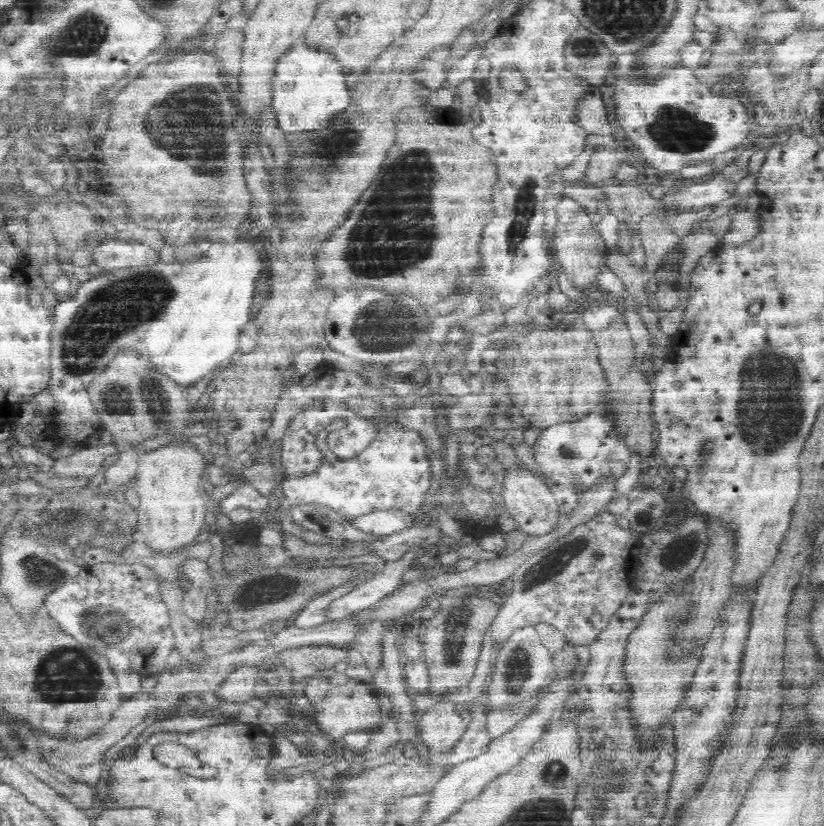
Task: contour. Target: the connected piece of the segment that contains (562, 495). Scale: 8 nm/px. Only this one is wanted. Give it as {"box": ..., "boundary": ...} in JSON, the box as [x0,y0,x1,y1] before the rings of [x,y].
{"box":[532,404,631,512],"boundary":[[[600,404],[592,412],[576,422],[561,422],[543,429],[532,445],[535,449],[535,460],[541,467],[541,473],[546,478],[545,482],[550,486],[559,504],[561,512],[568,512],[576,506],[578,497],[572,489],[572,482],[580,479],[584,483],[594,483],[600,475],[616,475],[620,478],[627,470],[626,462],[631,455],[631,448],[627,445],[626,435],[619,429],[617,422],[614,422],[614,408],[610,404]]]}

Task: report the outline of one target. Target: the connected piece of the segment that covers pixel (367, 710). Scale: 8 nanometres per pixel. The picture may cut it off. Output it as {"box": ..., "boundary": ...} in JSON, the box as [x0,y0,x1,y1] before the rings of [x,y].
{"box":[313,680,382,740],"boundary":[[[349,680],[346,686],[332,686],[330,692],[327,694],[328,696],[325,695],[320,702],[315,703],[316,718],[318,718],[320,724],[315,725],[313,728],[322,726],[322,730],[326,730],[326,732],[332,736],[332,739],[336,738],[336,740],[339,740],[340,738],[338,738],[338,736],[344,736],[346,731],[350,732],[350,730],[358,730],[358,728],[370,728],[370,724],[380,722],[380,718],[382,718],[382,716],[378,716],[380,709],[378,700],[370,696],[370,692],[366,690],[366,686],[363,684],[354,684],[354,681]]]}

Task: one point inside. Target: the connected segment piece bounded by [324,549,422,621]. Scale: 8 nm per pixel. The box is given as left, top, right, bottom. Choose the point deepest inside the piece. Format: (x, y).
(368, 593)

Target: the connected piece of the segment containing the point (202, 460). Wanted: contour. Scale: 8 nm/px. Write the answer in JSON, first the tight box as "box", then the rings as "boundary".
{"box":[134,443,209,557],"boundary":[[[190,443],[170,444],[170,446],[159,447],[155,450],[145,452],[140,457],[137,477],[134,480],[135,490],[140,498],[138,504],[138,534],[140,539],[148,545],[148,548],[156,554],[179,557],[181,550],[195,543],[196,536],[200,534],[206,516],[206,503],[202,498],[201,490],[196,490],[200,484],[204,485],[204,466],[209,457],[198,453],[197,449]]]}

